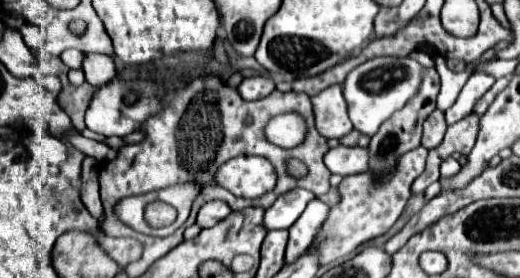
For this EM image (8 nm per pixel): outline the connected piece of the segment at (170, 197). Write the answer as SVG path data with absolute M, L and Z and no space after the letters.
M176 184L172 188L160 190L158 192L158 200L174 206L178 210L178 218L170 226L164 226L164 228L154 230L154 228L148 226L148 222L144 220L144 212L142 212L142 232L144 234L150 234L150 236L170 236L174 230L178 230L186 222L186 218L190 214L190 206L192 206L192 202L194 202L194 198L198 194L196 188L198 188L196 184L194 186L192 184Z

